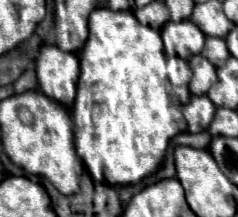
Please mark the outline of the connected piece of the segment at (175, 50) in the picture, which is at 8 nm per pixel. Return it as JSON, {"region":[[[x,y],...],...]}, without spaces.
{"region":[[[192,20],[166,22],[166,26],[161,29],[161,37],[166,54],[176,55],[184,60],[200,54],[206,40],[206,36]]]}

